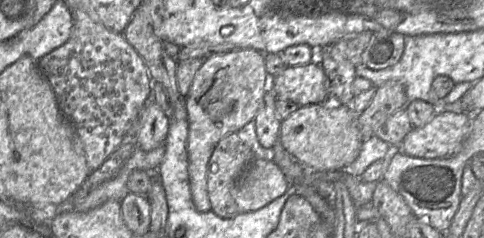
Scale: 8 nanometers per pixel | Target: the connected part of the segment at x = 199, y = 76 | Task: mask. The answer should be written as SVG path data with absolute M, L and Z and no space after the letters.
M251 48L211 55L196 72L186 96L186 108L189 123L189 181L192 200L198 211L212 210L207 190L207 174L215 147L226 135L237 133L254 120L268 87L269 75L265 68L265 54Z

